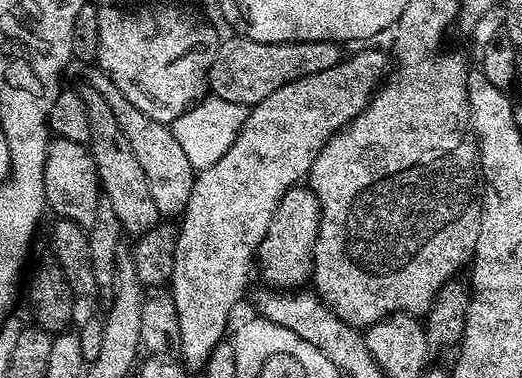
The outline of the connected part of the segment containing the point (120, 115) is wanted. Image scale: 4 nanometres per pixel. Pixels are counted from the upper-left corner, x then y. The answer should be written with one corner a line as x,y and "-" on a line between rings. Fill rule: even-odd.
97,66
90,68
93,69
87,76
87,82
99,92
100,97
106,100
107,106
111,106
111,111
115,113
115,122
119,122
127,142
131,142
131,150
135,150
135,158
139,158
139,166
143,166
143,174
147,174
147,186
151,186
151,198
155,198
155,206
161,211
162,217
180,217
191,198
195,170
191,162
187,162
187,154
183,154
179,142
175,142
172,127
161,124
155,118
147,118
147,114
143,114
139,106
127,102
123,90
119,90
119,86
111,82
107,73

